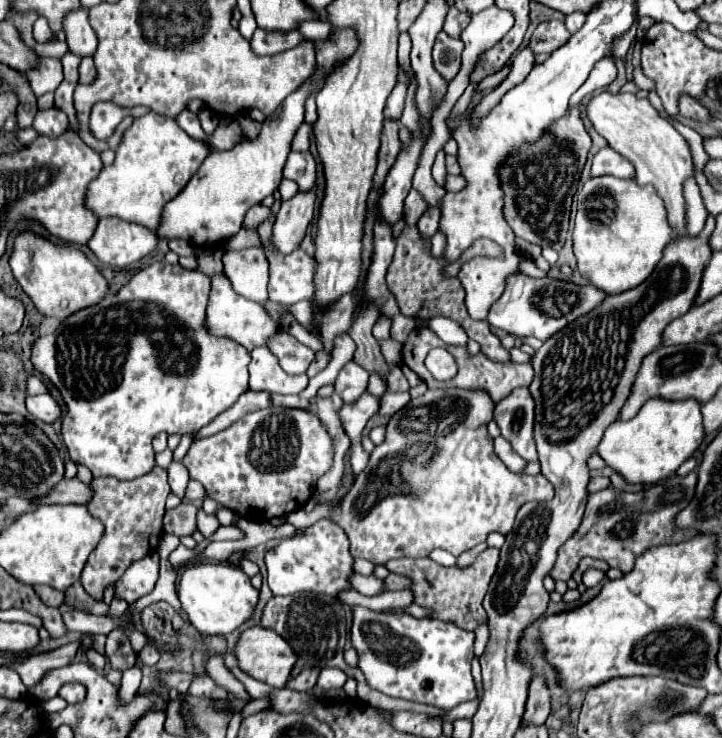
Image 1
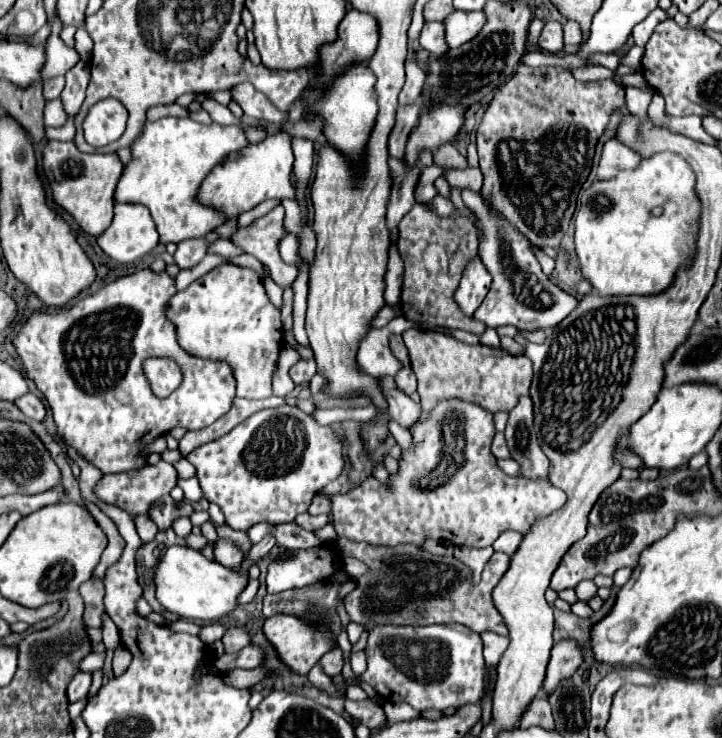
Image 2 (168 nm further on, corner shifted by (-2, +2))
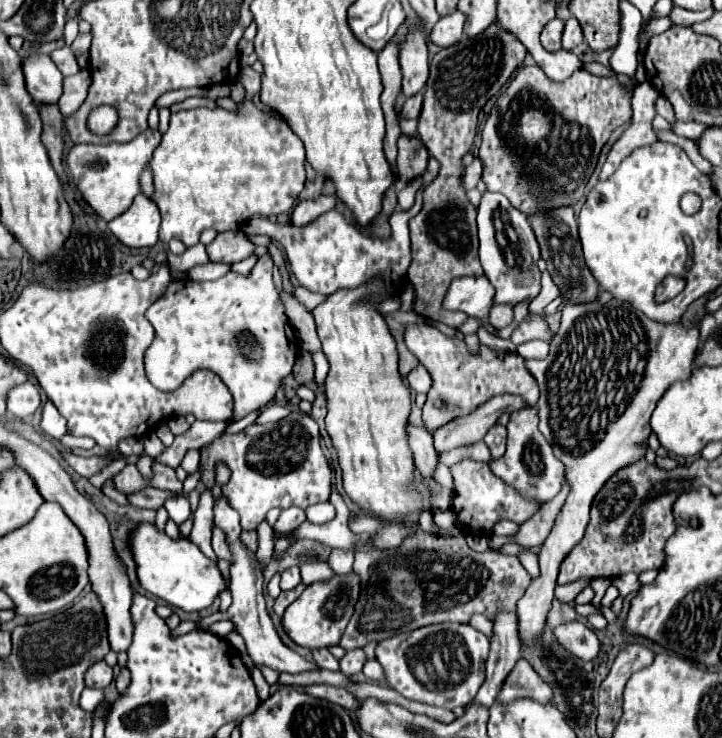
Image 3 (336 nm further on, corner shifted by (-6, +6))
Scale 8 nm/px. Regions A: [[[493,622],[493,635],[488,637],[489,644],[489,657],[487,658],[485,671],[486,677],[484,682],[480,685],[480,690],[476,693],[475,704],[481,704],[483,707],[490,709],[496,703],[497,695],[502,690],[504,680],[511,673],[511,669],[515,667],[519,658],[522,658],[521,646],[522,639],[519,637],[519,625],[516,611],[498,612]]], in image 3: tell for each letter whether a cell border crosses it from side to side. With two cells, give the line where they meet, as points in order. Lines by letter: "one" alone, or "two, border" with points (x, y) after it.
A: one

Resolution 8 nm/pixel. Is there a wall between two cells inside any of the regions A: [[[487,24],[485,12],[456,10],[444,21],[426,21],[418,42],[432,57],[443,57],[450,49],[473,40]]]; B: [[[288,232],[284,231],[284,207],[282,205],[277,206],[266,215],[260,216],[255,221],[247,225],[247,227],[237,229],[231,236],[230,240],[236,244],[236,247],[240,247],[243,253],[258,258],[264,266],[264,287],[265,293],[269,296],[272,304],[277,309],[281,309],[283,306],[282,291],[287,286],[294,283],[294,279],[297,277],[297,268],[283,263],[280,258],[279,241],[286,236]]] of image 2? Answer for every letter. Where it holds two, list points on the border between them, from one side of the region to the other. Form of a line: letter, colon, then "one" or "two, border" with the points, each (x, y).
A: two, border (444, 21), (443, 36), (449, 49)
B: two, border (265, 265), (270, 271), (270, 277), (282, 289)

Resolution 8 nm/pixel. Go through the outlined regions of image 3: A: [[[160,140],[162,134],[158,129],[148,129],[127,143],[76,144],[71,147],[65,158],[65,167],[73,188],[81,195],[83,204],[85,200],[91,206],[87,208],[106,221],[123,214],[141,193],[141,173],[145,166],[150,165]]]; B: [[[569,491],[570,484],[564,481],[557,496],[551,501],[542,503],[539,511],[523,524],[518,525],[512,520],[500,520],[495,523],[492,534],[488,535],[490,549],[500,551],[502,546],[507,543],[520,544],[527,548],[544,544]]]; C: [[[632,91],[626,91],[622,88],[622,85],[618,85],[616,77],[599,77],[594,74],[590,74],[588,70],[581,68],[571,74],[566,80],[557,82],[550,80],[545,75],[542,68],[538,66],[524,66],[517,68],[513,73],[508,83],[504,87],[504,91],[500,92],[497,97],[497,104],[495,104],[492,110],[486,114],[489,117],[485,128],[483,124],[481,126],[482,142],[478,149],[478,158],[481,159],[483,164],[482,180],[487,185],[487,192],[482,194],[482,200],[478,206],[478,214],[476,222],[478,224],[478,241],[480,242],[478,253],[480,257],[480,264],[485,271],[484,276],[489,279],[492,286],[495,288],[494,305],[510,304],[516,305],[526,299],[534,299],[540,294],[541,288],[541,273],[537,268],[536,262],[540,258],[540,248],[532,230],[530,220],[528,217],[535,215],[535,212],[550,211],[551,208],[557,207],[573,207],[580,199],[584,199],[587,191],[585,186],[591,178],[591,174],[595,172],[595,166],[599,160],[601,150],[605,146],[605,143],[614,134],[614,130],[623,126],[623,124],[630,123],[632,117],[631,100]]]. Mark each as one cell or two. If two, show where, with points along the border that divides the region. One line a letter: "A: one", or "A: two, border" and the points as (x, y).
A: one
B: two, border (519, 525), (511, 535), (492, 533)
C: two, border (487, 191), (502, 193), (512, 205), (528, 216)

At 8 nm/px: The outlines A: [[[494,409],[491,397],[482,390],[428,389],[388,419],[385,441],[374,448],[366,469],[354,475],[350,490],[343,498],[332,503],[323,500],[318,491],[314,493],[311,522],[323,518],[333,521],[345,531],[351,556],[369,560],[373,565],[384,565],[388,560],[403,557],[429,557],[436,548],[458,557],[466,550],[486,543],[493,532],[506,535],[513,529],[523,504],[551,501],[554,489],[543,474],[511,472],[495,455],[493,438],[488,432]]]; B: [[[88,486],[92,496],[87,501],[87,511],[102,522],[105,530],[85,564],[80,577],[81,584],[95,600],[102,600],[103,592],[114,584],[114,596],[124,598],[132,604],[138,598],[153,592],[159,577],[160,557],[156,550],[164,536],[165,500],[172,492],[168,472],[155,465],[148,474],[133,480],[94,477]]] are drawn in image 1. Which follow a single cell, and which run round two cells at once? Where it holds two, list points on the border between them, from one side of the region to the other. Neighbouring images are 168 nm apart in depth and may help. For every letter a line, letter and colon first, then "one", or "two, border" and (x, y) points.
A: one
B: two, border (155, 551), (136, 559), (113, 583)

